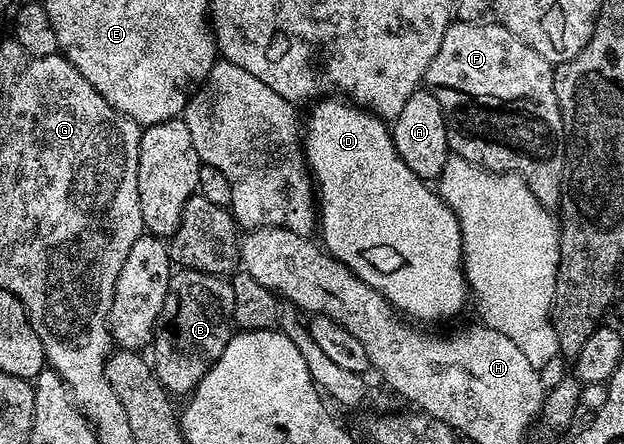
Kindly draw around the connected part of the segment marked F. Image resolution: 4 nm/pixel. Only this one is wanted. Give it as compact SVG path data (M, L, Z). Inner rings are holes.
M452 20L451 25L445 31L445 39L441 39L441 47L437 47L437 55L433 55L433 63L423 76L423 85L438 99L443 108L443 114L447 116L447 147L454 156L465 159L474 165L480 165L482 169L490 173L515 173L526 183L529 191L537 195L537 199L547 209L554 210L559 203L561 195L561 183L563 182L563 154L565 152L565 134L563 132L563 116L557 103L555 94L555 70L551 62L546 61L533 47L529 47L517 35L510 33L505 26L498 23L483 25L473 21Z

